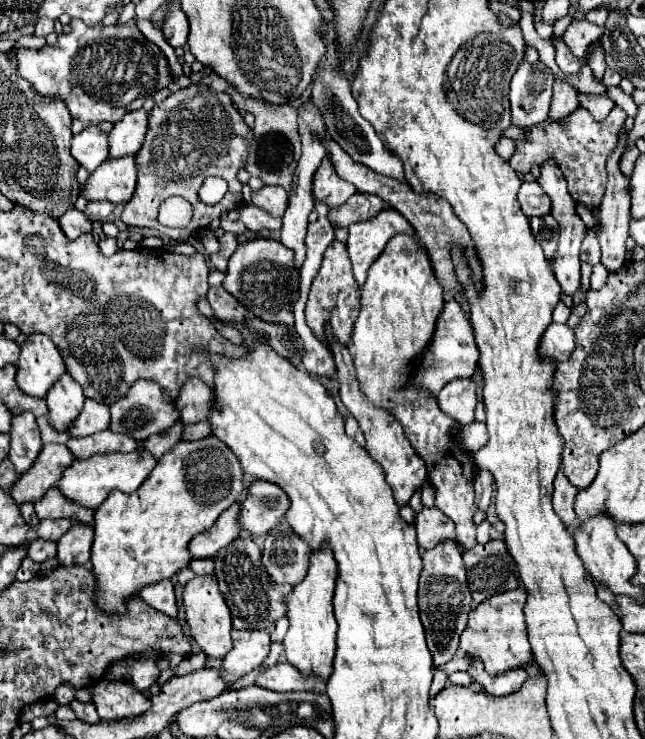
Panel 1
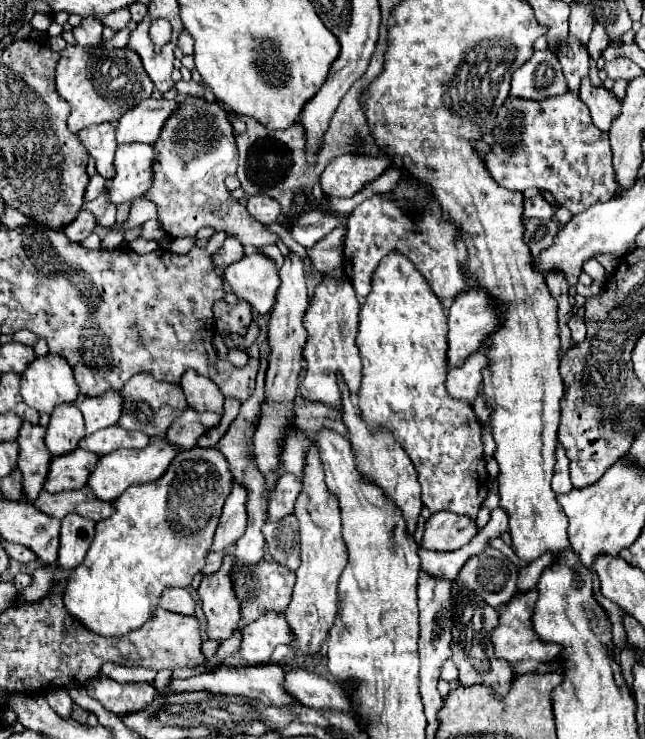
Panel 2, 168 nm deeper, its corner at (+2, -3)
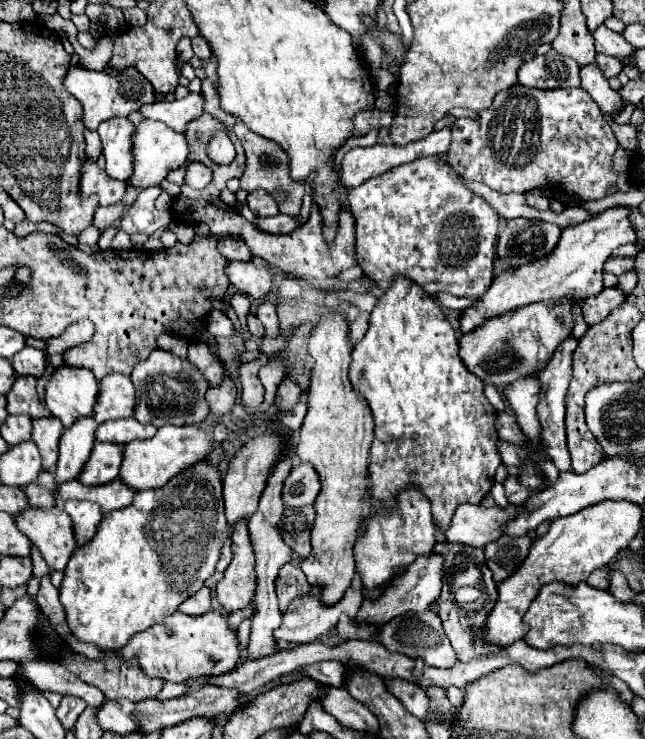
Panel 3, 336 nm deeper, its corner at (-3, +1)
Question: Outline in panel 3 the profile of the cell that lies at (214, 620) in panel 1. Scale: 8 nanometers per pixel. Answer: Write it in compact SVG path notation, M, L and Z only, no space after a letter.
M246 522L232 526L232 552L234 558L224 572L224 578L216 586L216 598L224 612L232 614L246 608L254 596L254 552Z

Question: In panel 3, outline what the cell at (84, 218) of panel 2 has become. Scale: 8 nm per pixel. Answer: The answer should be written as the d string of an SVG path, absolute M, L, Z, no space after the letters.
M118 202L118 204L114 204L114 206L108 206L108 208L98 208L96 210L96 214L94 214L94 222L92 222L92 226L96 226L100 232L102 230L106 230L108 226L114 226L120 218L122 218L122 214L124 214L124 204L122 202Z

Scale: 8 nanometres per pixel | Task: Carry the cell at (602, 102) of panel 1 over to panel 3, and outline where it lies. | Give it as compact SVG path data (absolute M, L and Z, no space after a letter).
M590 64L586 68L580 68L582 88L592 96L592 100L600 106L604 114L610 116L610 120L616 120L622 110L622 96L618 90L612 90L604 74L596 64Z

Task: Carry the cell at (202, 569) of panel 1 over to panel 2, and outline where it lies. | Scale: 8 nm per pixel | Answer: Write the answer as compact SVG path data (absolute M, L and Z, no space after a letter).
M209 552L209 556L207 556L207 564L205 564L205 568L203 568L203 574L207 576L207 574L217 572L217 570L221 568L223 556L225 556L225 552Z

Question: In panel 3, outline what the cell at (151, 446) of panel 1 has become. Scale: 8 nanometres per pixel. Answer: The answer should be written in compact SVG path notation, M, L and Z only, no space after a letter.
M224 378L224 382L218 388L210 388L206 392L206 404L208 404L210 416L222 418L224 414L228 414L236 404L236 396L238 396L238 388L232 382L232 378Z

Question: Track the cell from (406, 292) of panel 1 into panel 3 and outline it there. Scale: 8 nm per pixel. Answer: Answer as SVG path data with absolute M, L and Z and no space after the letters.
M394 276L392 288L386 290L380 298L378 304L374 306L372 314L370 314L370 326L366 330L366 336L354 346L352 352L352 366L350 366L350 380L354 384L354 388L366 398L372 416L374 416L374 442L372 442L372 450L370 450L370 484L372 484L372 492L370 492L370 500L374 508L380 508L380 504L384 504L386 508L394 506L394 496L398 492L398 488L408 486L408 484L416 484L420 486L420 490L424 492L424 496L430 500L432 514L438 522L438 526L442 528L442 532L448 528L450 524L450 516L454 514L454 508L458 508L460 504L477 504L482 502L484 496L490 494L492 486L494 486L494 474L496 468L502 464L500 454L496 450L496 442L498 442L498 434L494 430L494 420L496 420L496 410L490 406L490 402L486 400L484 392L482 392L482 380L478 380L474 374L466 372L466 366L462 364L460 356L458 356L458 338L454 328L450 326L450 322L446 320L440 304L426 294L418 284L414 284L412 280L408 280L406 276Z

